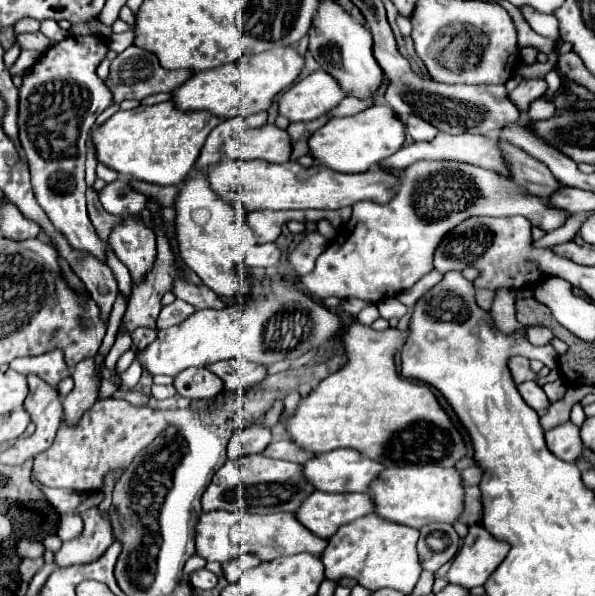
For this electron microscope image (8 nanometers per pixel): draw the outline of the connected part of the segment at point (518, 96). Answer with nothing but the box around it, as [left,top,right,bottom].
[509,77,547,113]

